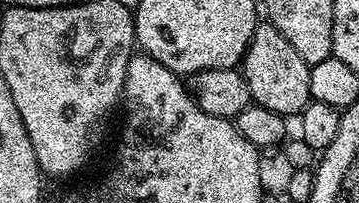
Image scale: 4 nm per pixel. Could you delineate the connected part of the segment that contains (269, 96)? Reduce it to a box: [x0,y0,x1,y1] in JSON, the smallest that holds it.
[239,25,310,116]

